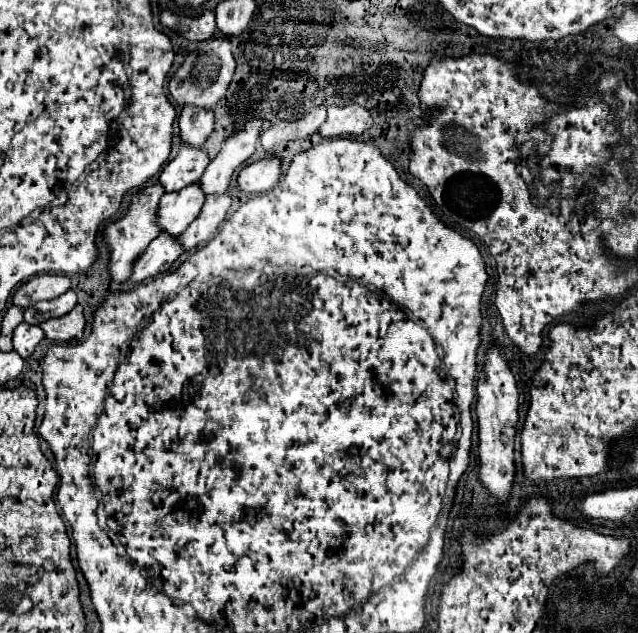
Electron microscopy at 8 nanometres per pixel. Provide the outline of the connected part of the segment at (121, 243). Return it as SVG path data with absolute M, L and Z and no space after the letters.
M150 185L140 189L138 193L132 195L130 207L128 211L114 223L108 223L104 229L104 243L110 249L110 257L108 257L108 273L110 279L120 285L126 281L126 277L130 277L130 265L134 261L134 257L138 257L138 253L142 253L142 249L146 249L146 245L160 235L158 225L154 225L154 217L156 217L156 205L162 197L162 187L160 185Z

